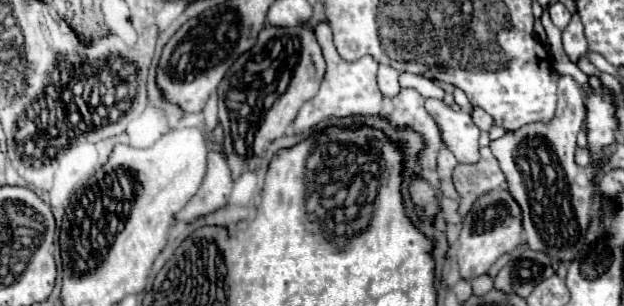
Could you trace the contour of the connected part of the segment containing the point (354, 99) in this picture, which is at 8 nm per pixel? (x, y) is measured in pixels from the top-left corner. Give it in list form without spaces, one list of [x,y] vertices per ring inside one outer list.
[[[325,21],[315,25],[315,37],[317,37],[317,43],[321,45],[327,69],[325,69],[325,75],[323,75],[323,81],[321,81],[321,87],[319,87],[317,95],[301,107],[301,111],[295,119],[295,135],[309,133],[321,121],[327,121],[327,119],[375,117],[375,115],[379,115],[383,97],[381,97],[381,91],[377,87],[377,67],[379,67],[377,61],[373,61],[373,57],[369,57],[369,55],[365,55],[363,59],[359,59],[355,63],[343,61],[335,51],[333,33],[331,33],[331,27]]]

